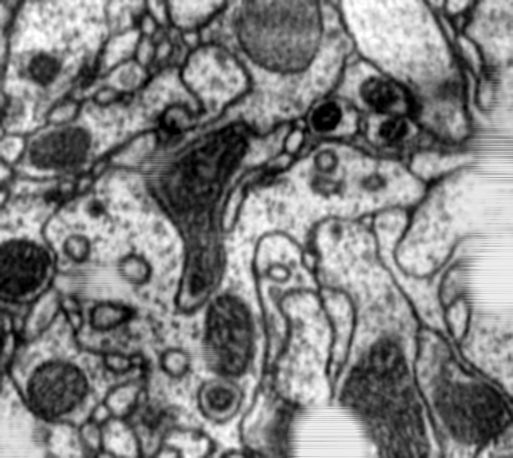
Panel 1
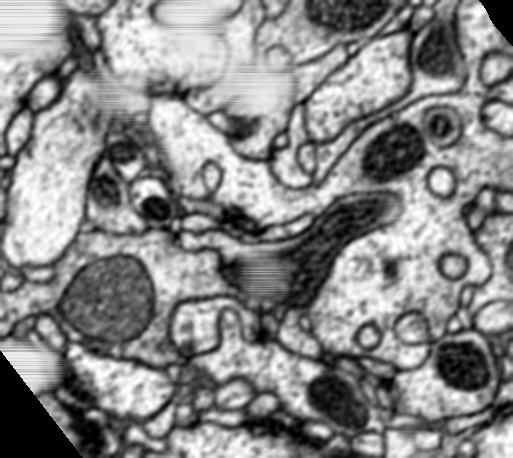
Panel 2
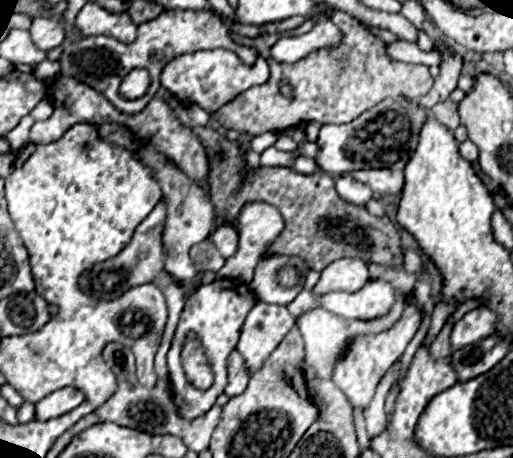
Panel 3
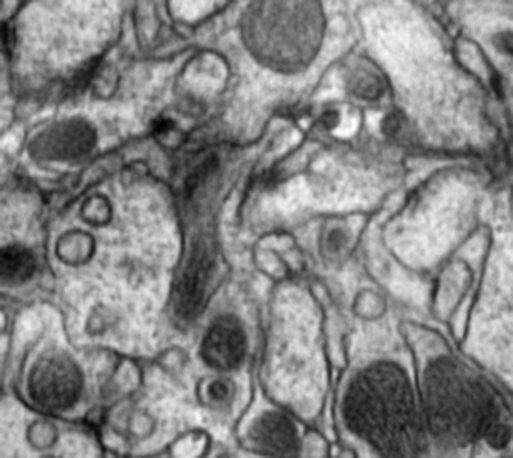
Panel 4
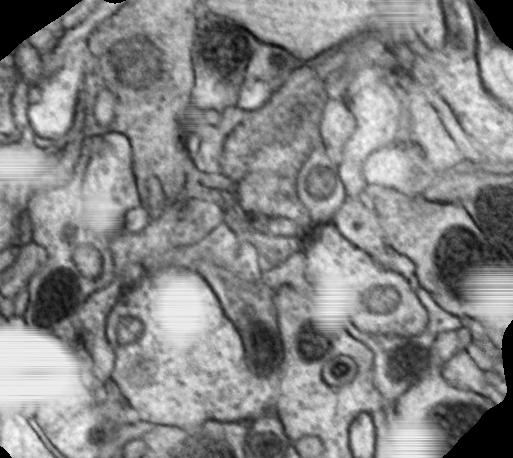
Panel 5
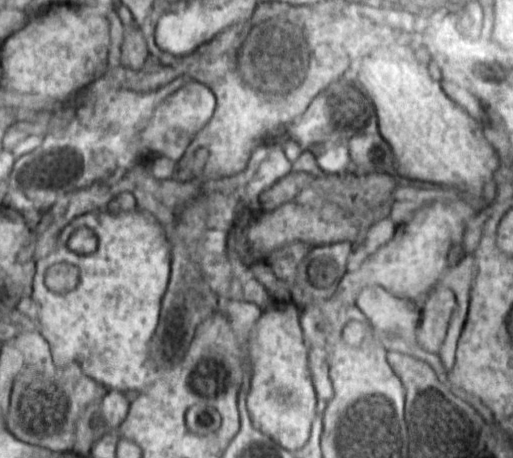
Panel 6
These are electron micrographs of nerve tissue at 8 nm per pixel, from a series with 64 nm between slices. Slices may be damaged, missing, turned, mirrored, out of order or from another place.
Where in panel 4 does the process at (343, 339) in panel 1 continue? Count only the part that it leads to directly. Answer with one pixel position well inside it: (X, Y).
(333, 327)

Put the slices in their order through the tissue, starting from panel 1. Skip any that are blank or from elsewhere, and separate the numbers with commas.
1, 2, 4, 6, 5, 3

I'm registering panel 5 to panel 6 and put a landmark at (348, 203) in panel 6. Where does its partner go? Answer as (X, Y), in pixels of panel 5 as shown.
(291, 116)

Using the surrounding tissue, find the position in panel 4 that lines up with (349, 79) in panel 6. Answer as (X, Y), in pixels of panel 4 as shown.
(362, 49)

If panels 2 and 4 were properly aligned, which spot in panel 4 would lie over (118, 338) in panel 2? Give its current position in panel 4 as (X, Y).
(247, 9)

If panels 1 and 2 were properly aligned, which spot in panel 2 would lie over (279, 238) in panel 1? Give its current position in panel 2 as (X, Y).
(280, 173)

